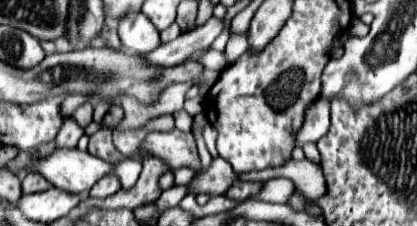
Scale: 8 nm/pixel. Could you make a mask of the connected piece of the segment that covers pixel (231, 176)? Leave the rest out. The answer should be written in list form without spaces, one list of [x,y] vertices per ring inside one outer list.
[[[222,157],[212,159],[210,167],[204,173],[194,175],[194,179],[188,185],[188,195],[198,195],[198,193],[208,193],[208,195],[222,195],[228,191],[232,181],[236,181],[234,169],[230,169],[230,163],[224,161]]]

